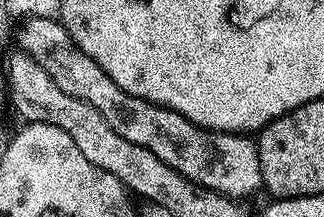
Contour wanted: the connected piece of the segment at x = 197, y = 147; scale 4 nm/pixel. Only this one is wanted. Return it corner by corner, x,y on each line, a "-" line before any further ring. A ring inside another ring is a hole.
28,16
18,25
18,51
27,52
49,74
65,94
73,94
73,98
81,98
93,110
101,110
105,122
113,126
121,138
129,138
129,142
137,142
137,146
145,146
165,162
165,166
173,166
185,178
201,188
211,192
219,192
222,196
244,198
260,191
263,183
261,162
256,141
242,132
211,132
207,128
189,122
176,112
167,108
158,108
155,104
145,102
133,94
125,94
89,54
85,54
71,41
71,35
63,29
58,19
50,20
40,16

